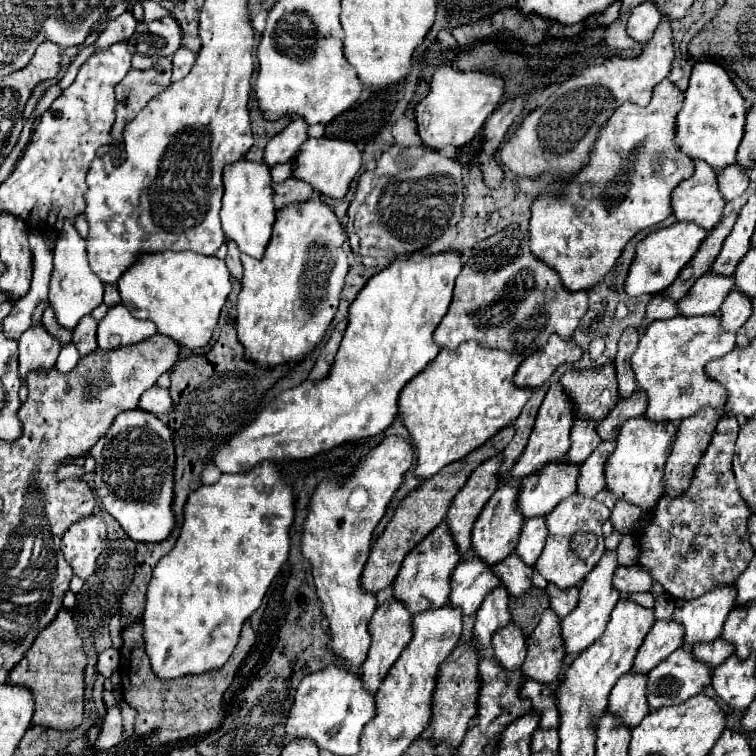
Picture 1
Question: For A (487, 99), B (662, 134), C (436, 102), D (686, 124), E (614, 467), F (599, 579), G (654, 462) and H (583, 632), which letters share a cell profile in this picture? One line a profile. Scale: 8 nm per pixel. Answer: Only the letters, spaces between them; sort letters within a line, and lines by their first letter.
A C
B
D
E G
F H

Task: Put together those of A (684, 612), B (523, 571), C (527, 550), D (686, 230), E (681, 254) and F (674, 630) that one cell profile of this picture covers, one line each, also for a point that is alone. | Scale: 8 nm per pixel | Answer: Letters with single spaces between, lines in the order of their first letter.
A
B
C
D E
F

